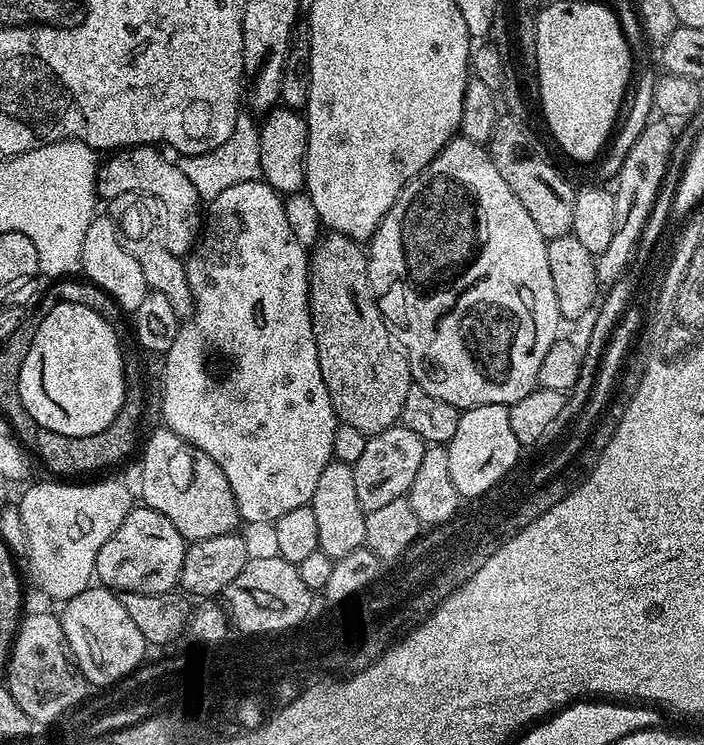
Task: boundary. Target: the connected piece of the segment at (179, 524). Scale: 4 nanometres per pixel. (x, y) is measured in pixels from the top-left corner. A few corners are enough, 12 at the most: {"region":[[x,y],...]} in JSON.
{"region":[[166,426],[140,460],[143,507],[188,542],[241,527],[214,458]]}

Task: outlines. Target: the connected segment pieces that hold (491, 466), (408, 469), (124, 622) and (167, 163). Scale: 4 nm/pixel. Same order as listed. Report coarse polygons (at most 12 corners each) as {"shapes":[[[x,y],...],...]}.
{"shapes":[[[503,404],[461,411],[446,445],[461,498],[487,488],[516,452]],[[403,426],[369,435],[352,469],[370,513],[407,497],[426,445]],[[90,586],[59,618],[89,685],[119,685],[150,646],[113,589]],[[155,145],[99,165],[104,200],[141,193],[161,210],[163,245],[187,257],[204,208],[178,164]]]}

